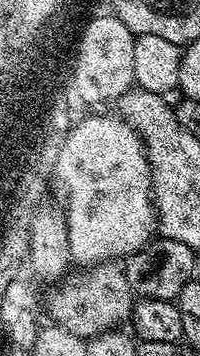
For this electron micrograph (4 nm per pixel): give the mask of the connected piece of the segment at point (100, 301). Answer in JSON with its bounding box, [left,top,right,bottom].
[47,275,135,339]

